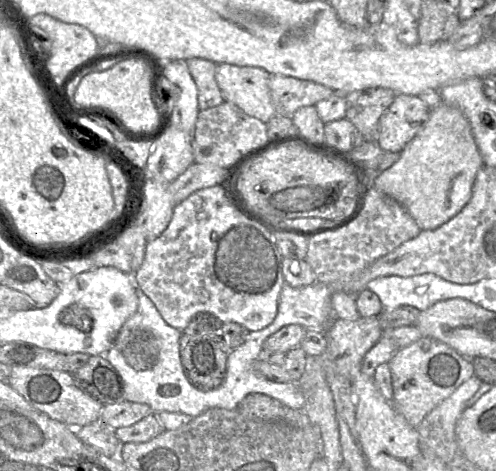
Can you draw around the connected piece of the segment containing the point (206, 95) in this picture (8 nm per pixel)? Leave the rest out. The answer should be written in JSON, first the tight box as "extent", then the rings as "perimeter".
{"extent":[186,58,224,110],"perimeter":[[[189,58],[186,64],[197,86],[200,110],[222,104],[224,97],[216,81],[217,64],[203,58]]]}

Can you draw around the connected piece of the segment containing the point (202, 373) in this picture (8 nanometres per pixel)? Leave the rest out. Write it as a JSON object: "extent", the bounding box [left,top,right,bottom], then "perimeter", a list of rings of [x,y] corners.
{"extent":[179,313,230,391],"perimeter":[[[198,313],[181,331],[179,353],[185,374],[191,384],[202,391],[219,387],[226,378],[230,348],[223,335],[223,321],[212,313]]]}

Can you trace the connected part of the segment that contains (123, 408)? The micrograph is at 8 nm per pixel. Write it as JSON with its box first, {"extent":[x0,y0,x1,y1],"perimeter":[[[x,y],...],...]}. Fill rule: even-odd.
{"extent":[99,400,154,430],"perimeter":[[[125,400],[119,403],[103,405],[99,421],[114,430],[131,426],[152,413],[154,411],[147,404]]]}

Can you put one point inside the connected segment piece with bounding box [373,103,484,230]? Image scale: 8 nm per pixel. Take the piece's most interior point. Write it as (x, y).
(433, 178)

